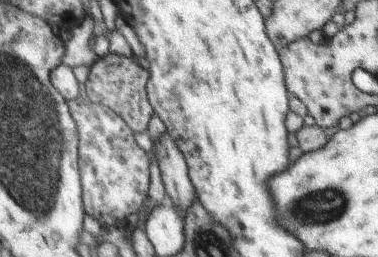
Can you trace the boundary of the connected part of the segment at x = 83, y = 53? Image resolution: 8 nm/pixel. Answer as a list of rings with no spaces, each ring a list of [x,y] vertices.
[[[91,16],[82,21],[78,27],[69,30],[71,38],[64,42],[67,54],[64,56],[63,63],[71,68],[86,65],[92,67],[100,58],[98,53],[94,54],[90,43],[94,33],[94,21]]]

